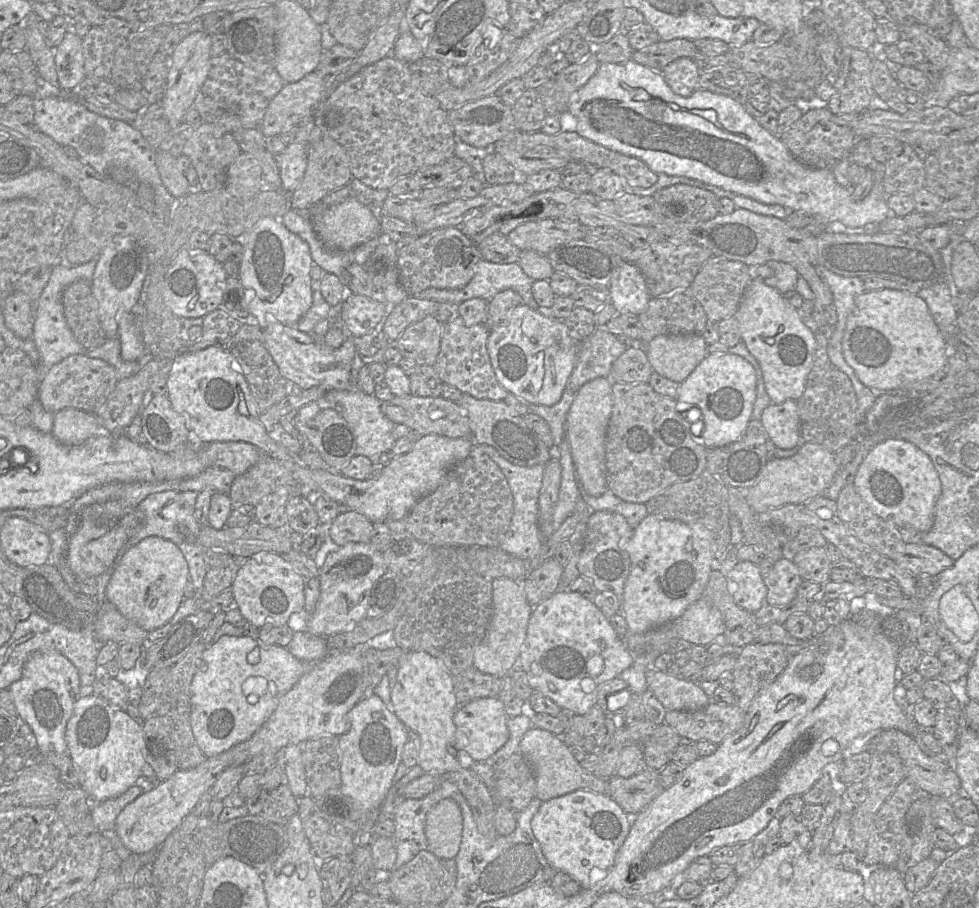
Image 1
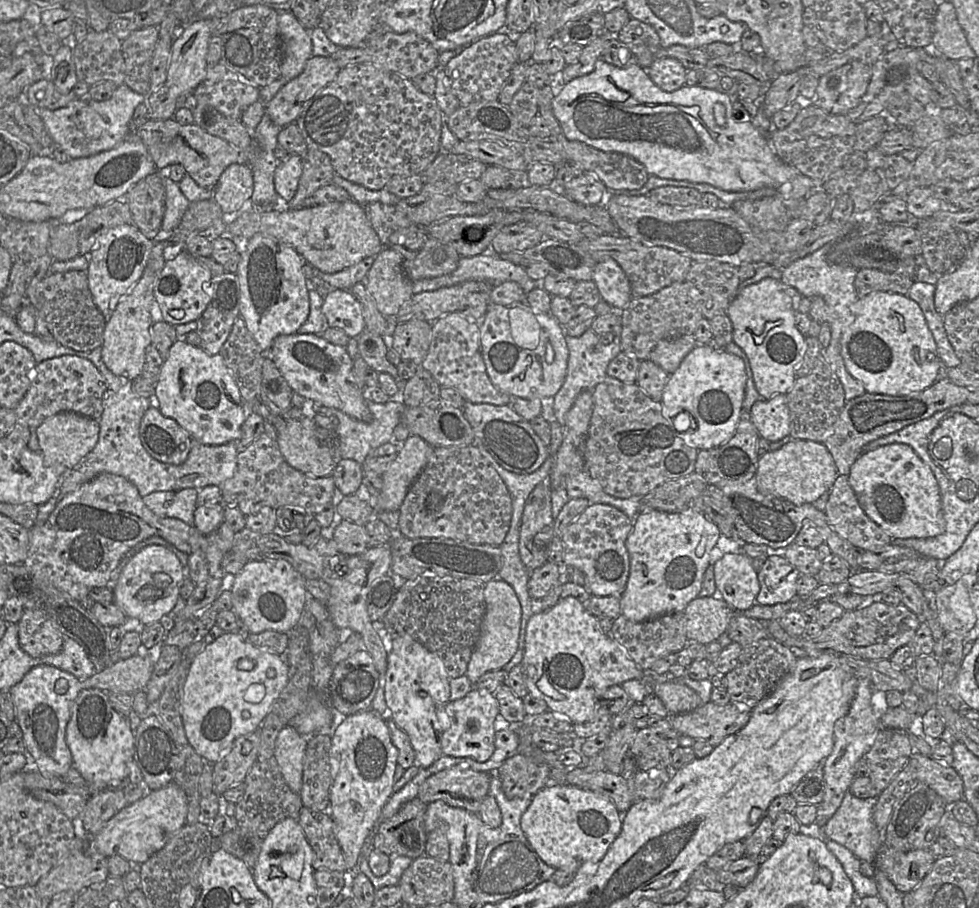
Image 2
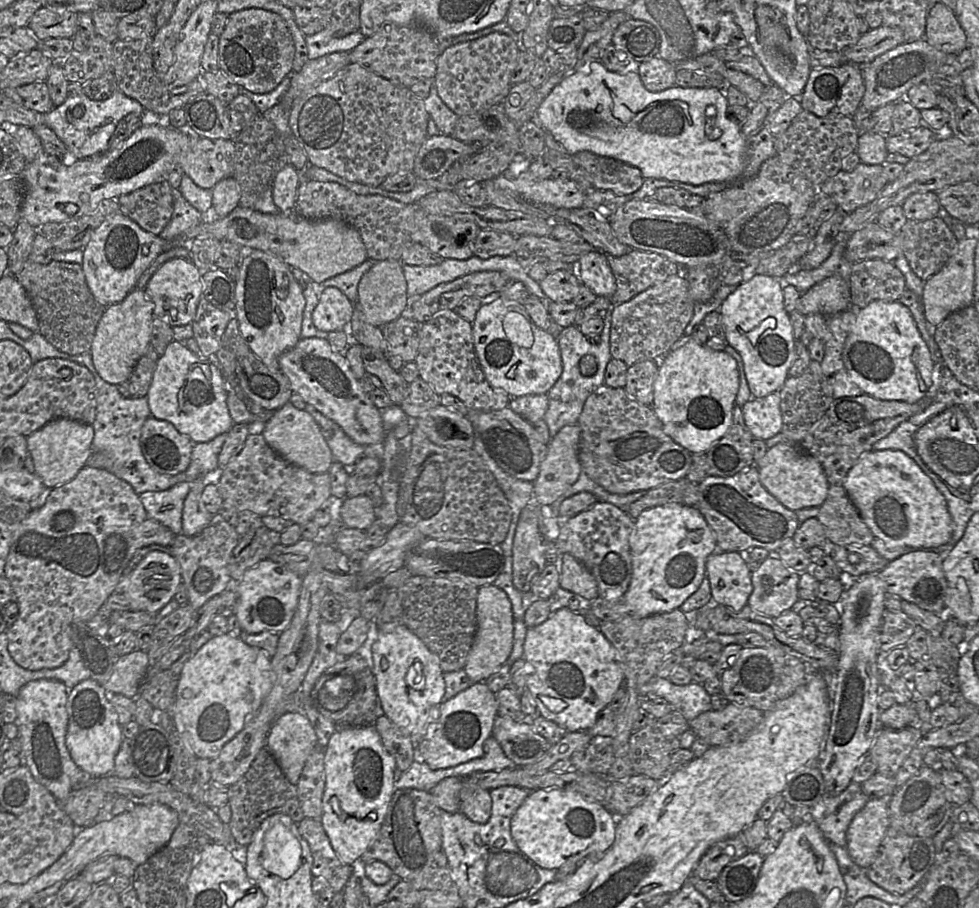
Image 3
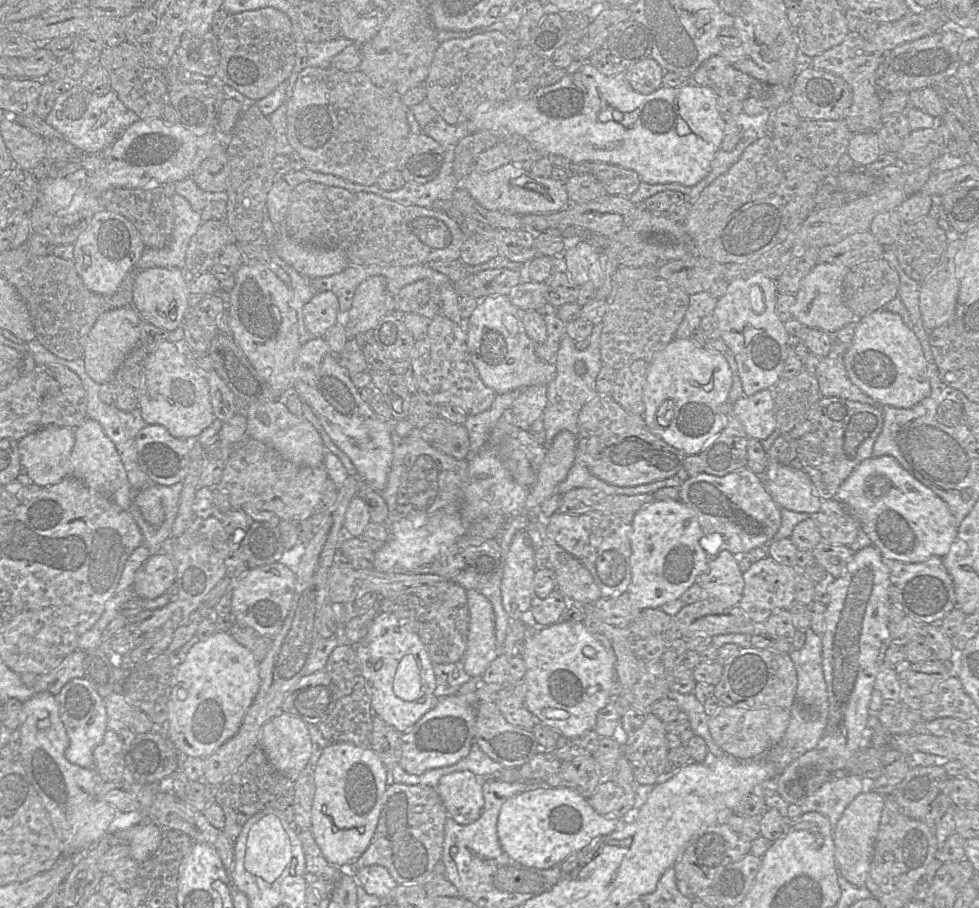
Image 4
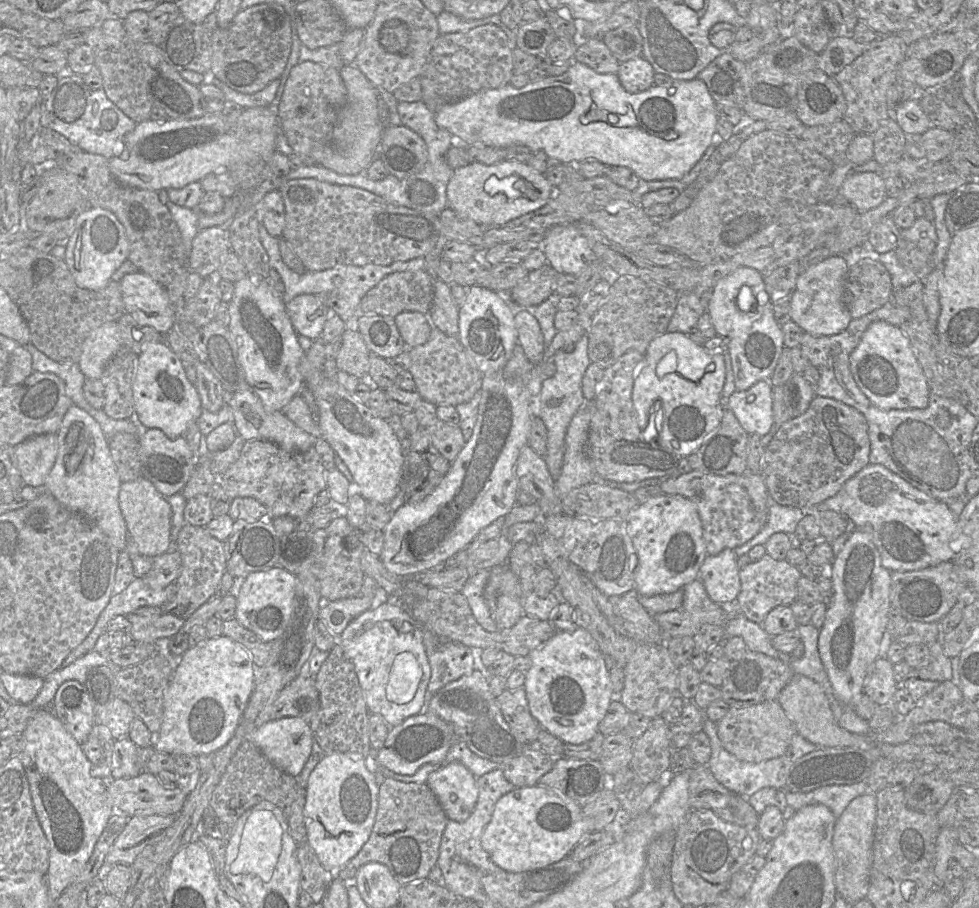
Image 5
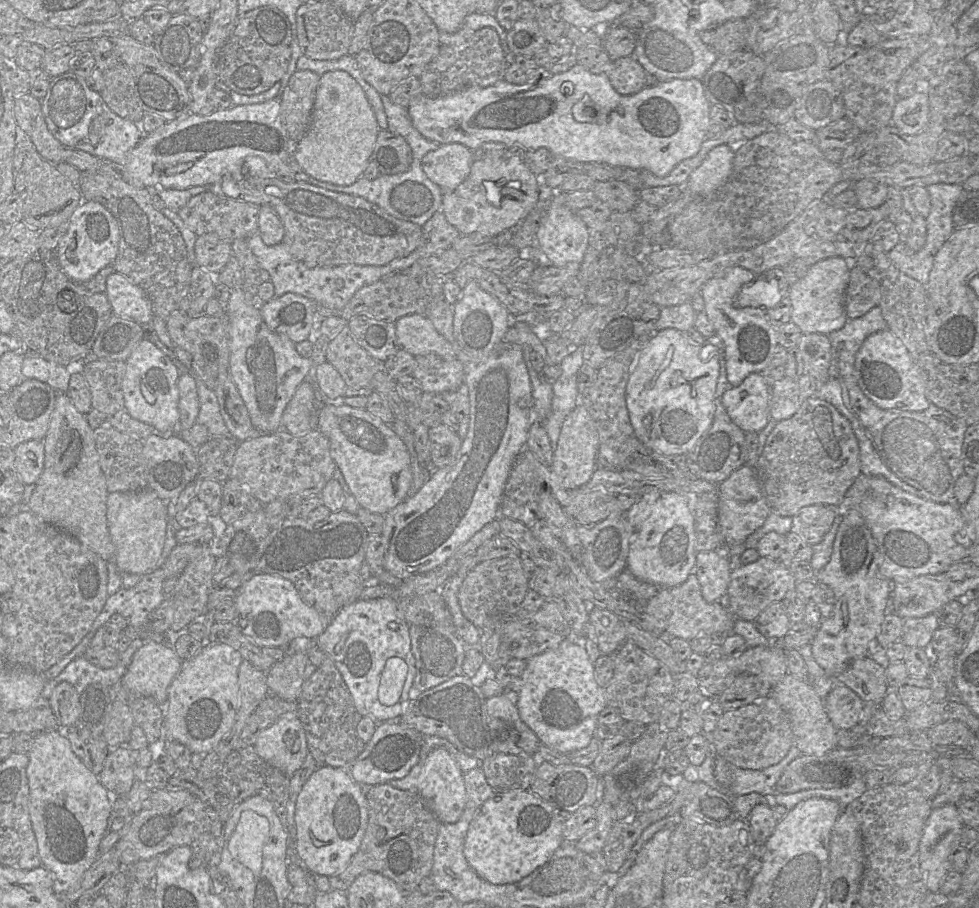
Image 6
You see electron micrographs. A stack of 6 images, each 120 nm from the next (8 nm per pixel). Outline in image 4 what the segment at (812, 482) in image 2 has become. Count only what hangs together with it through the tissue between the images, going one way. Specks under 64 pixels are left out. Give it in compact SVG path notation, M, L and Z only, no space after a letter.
M768 458L764 474L758 476L762 478L766 490L780 508L807 514L816 514L820 510L822 499L806 472L769 461Z

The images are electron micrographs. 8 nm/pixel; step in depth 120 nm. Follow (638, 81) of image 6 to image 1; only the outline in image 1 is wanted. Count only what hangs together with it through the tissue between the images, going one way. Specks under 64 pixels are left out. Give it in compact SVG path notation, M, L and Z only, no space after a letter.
M680 57L666 65L661 74L672 91L680 96L690 96L697 88L700 68L693 58Z

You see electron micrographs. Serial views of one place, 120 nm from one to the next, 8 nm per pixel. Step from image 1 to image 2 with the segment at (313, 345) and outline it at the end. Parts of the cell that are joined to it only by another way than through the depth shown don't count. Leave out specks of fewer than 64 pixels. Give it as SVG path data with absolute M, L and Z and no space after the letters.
M297 332L276 336L269 349L269 356L266 357L272 359L291 389L306 398L306 400L319 402L326 407L336 408L350 417L363 422L372 420L372 414L363 396L363 389L357 386L353 376L353 360L348 355L345 347L331 344L320 335L300 334Z

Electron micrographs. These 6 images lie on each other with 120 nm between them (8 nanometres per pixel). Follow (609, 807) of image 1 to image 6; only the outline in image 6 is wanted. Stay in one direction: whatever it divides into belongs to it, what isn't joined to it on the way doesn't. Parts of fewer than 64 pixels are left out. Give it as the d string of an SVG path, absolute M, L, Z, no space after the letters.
M530 790L497 792L471 821L463 853L470 867L486 881L495 885L519 882L562 845L563 823L559 811Z

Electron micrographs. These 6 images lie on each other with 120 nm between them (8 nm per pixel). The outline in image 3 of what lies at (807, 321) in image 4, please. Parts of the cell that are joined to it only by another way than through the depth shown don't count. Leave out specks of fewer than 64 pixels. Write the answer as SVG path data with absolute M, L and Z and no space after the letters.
M832 275L802 293L796 310L801 314L834 315L851 306L849 284L839 275Z

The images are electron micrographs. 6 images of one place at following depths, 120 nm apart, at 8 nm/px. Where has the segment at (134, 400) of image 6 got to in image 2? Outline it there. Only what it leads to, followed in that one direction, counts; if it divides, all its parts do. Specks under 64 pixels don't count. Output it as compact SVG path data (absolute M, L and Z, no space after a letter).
M185 339L176 340L170 347L167 358L163 360L158 380L155 383L153 399L163 416L174 419L190 435L193 443L204 445L237 442L242 424L252 413L250 405L242 400L239 388L226 367L223 357L219 353L209 355L199 346L188 344Z

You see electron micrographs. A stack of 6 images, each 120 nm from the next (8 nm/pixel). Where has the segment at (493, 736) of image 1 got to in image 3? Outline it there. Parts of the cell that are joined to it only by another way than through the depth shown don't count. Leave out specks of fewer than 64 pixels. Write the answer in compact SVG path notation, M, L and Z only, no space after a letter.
M473 683L466 690L441 703L438 719L426 727L424 736L415 744L417 757L433 770L454 767L482 757L484 741L491 737L497 715L495 694L485 683Z

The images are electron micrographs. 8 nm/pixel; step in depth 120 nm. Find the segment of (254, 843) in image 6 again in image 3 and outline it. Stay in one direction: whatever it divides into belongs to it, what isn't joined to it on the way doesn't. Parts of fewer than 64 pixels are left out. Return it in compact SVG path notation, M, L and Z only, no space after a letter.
M282 824L272 826L264 836L261 864L282 879L292 876L301 863L299 840Z

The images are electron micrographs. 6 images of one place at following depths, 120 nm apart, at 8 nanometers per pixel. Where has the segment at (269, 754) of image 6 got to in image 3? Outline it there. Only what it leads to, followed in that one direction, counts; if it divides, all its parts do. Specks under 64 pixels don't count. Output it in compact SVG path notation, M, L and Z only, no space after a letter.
M284 713L272 723L265 747L271 752L286 779L296 786L307 758L317 747L312 725L300 713Z

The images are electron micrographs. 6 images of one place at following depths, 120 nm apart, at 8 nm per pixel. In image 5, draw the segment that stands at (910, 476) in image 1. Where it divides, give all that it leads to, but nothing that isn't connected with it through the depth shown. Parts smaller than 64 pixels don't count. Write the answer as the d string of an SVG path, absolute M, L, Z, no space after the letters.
M868 463L848 479L835 496L816 507L817 510L832 510L844 515L853 522L857 529L869 534L880 553L882 565L890 572L924 569L942 562L952 561L956 555L950 544L957 539L961 532L958 517L947 504L915 488L883 465Z

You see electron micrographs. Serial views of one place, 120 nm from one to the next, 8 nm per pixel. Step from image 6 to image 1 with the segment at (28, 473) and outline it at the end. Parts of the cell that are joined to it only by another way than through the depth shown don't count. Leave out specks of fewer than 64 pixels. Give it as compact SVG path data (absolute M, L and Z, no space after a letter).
M63 408L54 413L51 433L63 445L80 445L100 432L108 431L94 414L76 408Z

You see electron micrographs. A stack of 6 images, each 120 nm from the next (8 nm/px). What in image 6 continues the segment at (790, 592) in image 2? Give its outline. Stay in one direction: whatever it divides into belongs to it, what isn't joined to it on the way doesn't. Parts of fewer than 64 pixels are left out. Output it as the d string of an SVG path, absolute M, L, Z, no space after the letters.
M759 557L755 562L742 564L731 572L727 593L730 597L730 612L735 618L754 622L760 613L775 602L782 602L787 593L796 589L797 581L789 570L778 560Z

